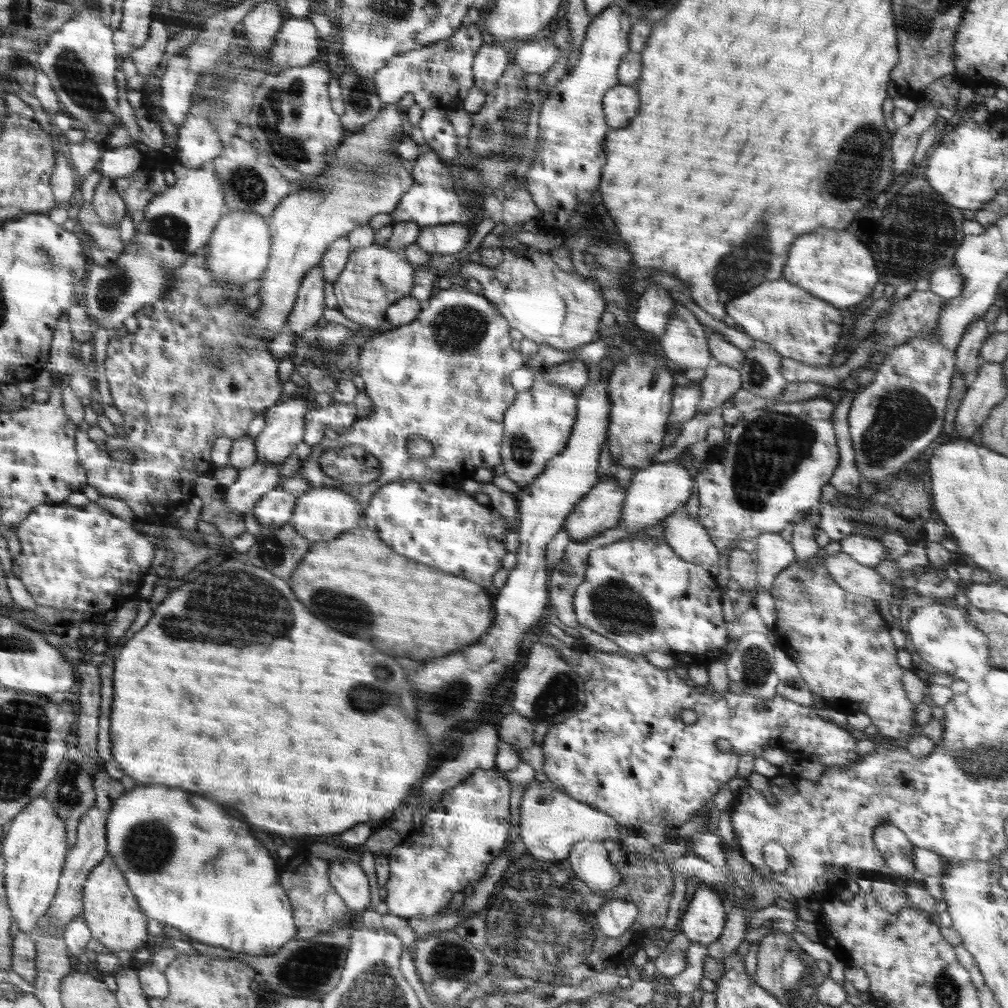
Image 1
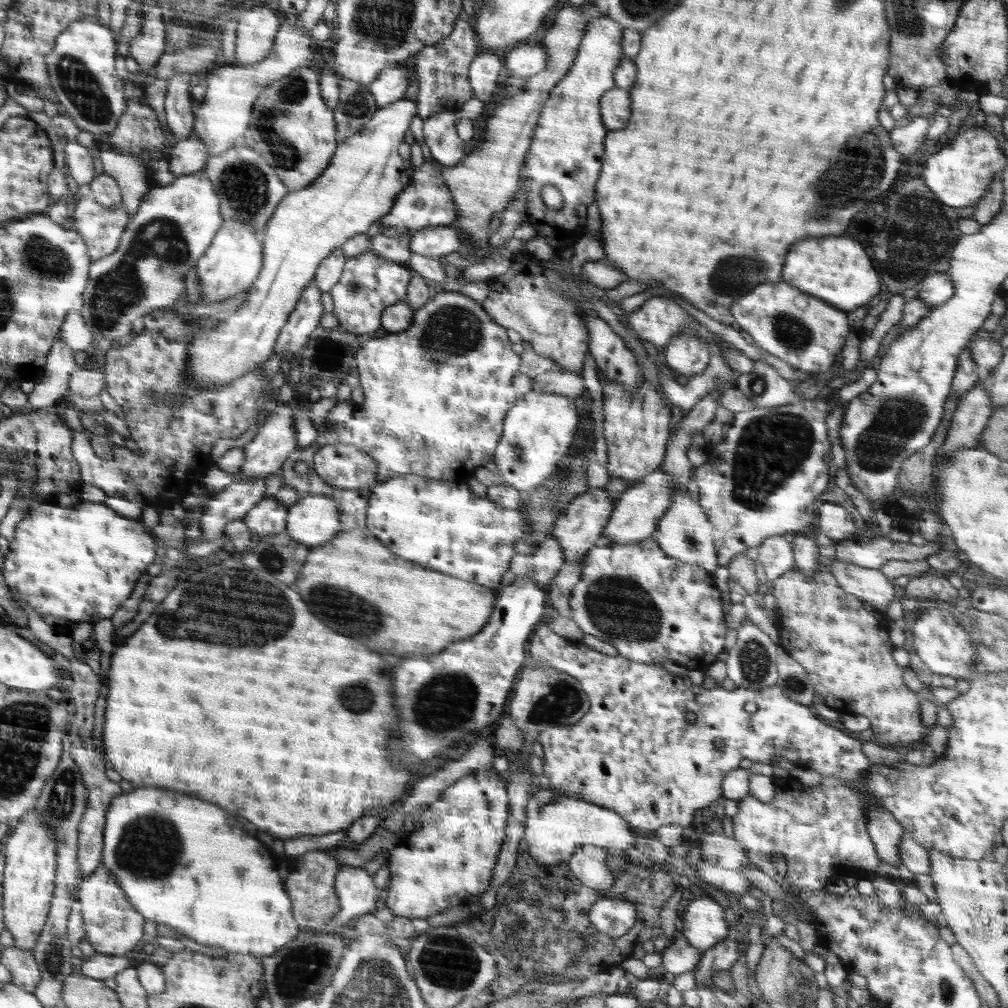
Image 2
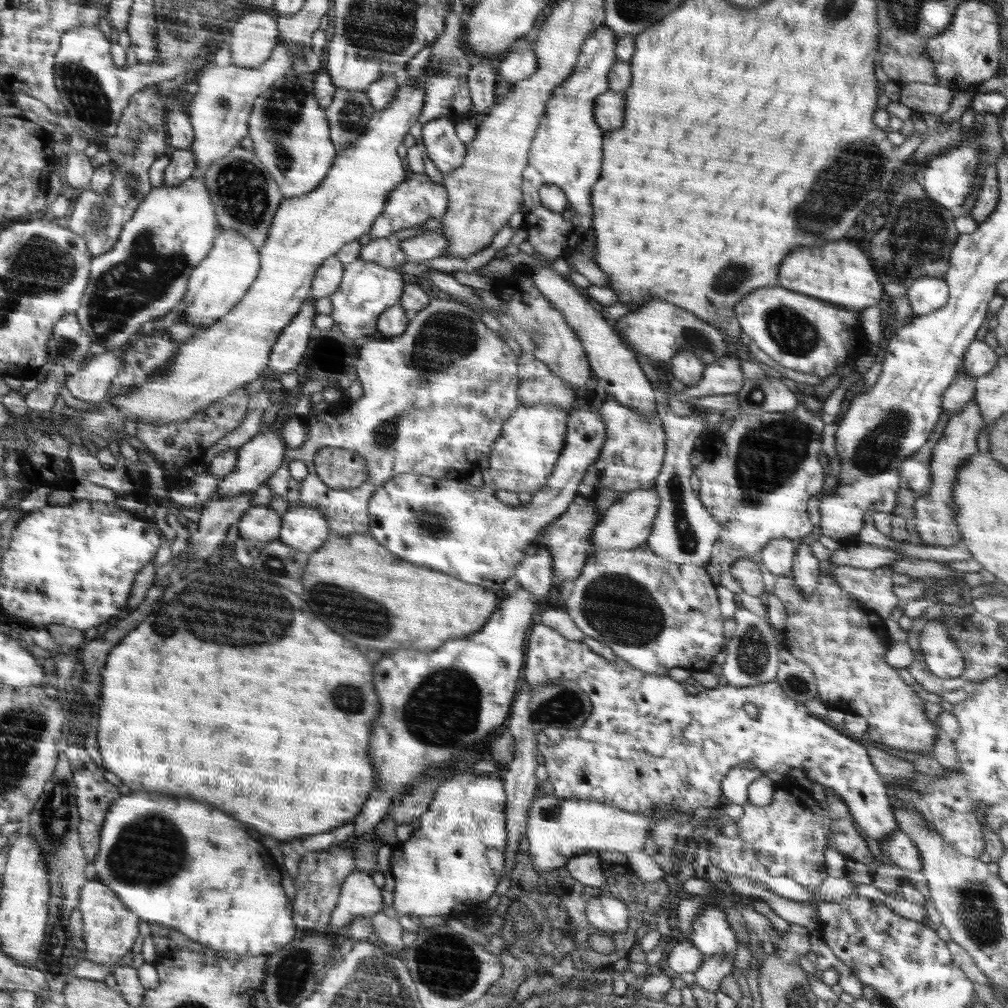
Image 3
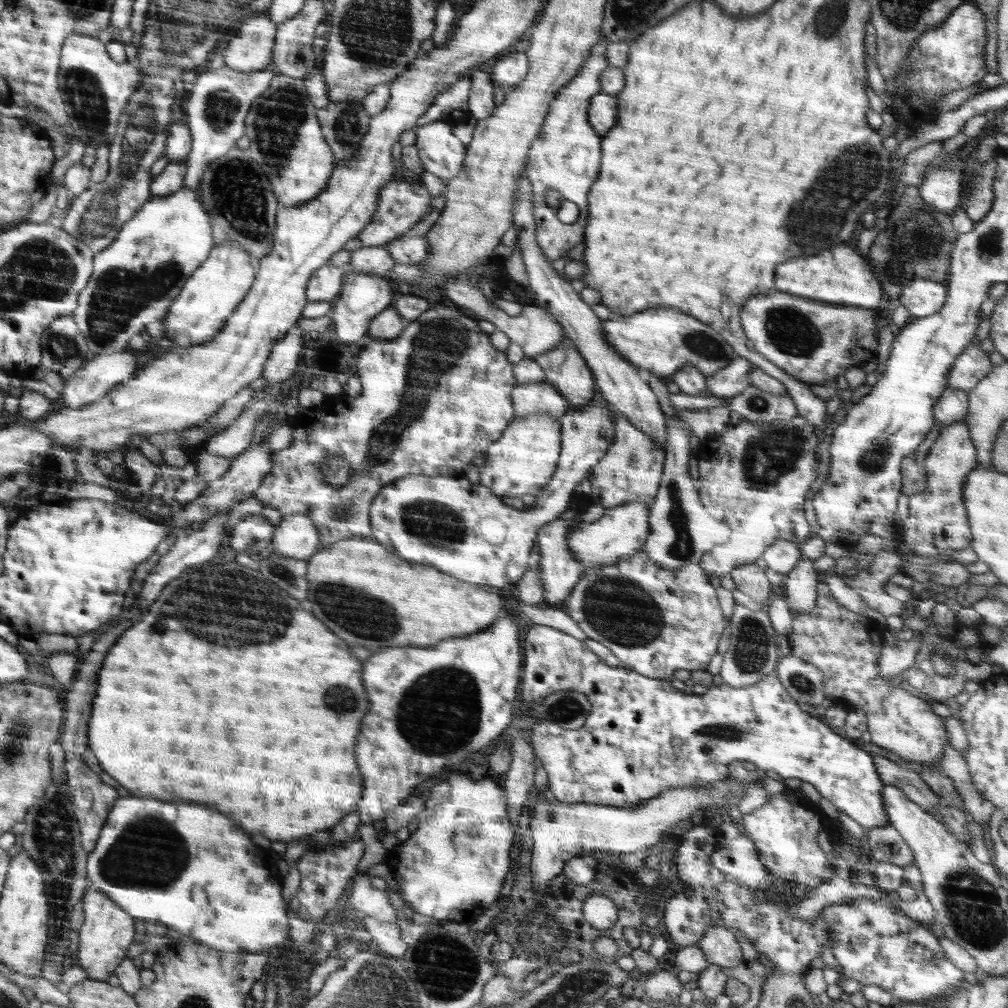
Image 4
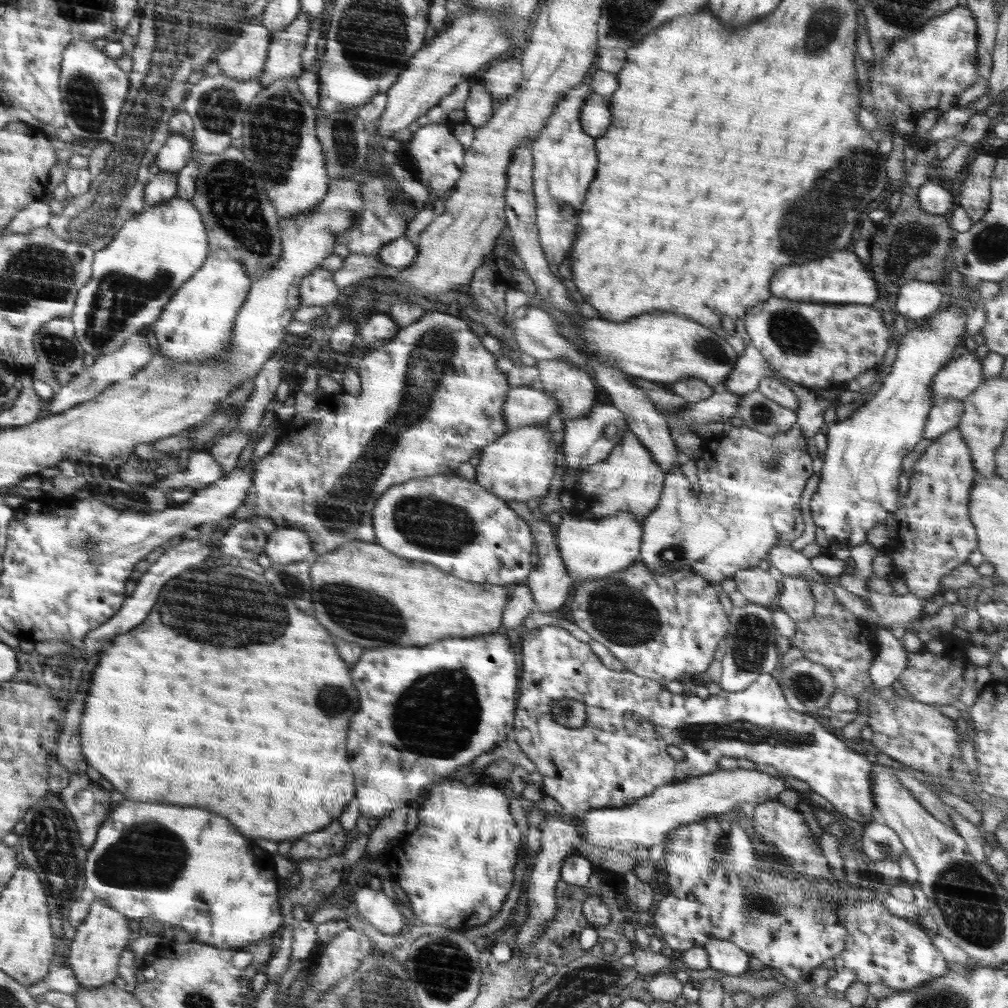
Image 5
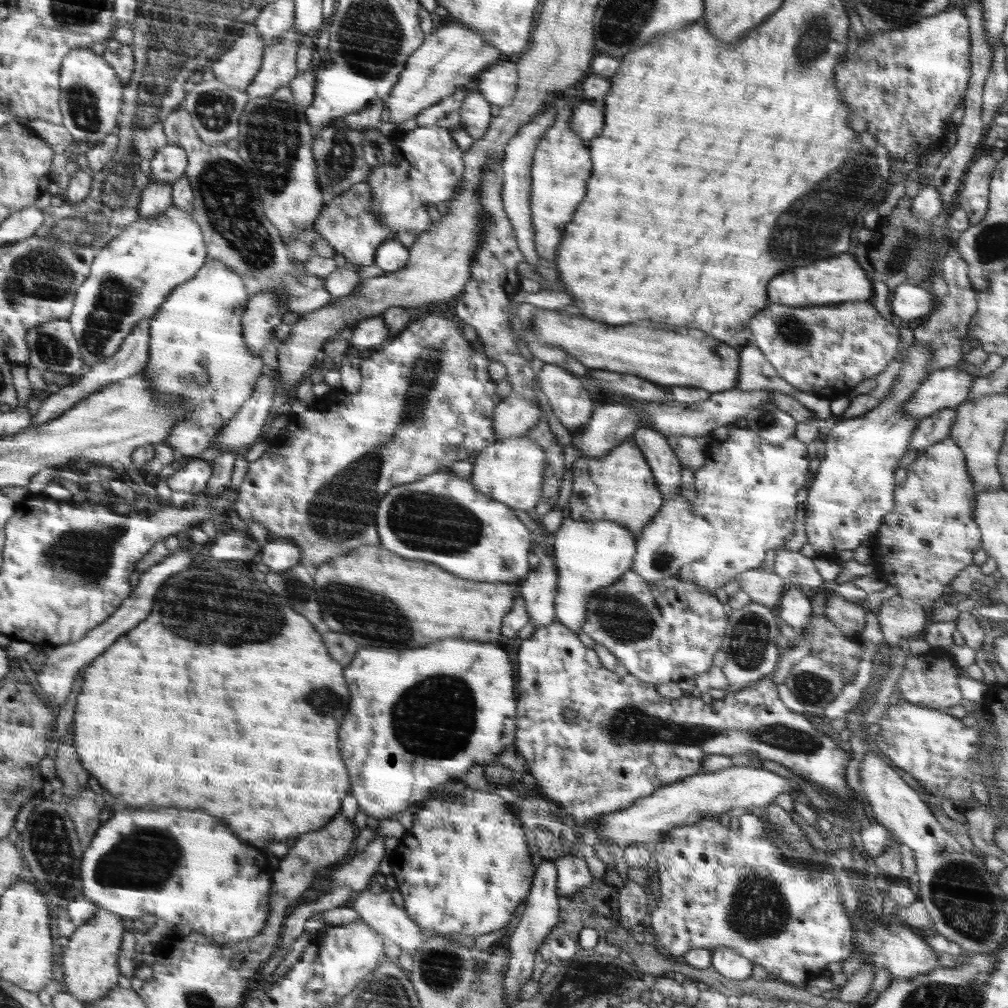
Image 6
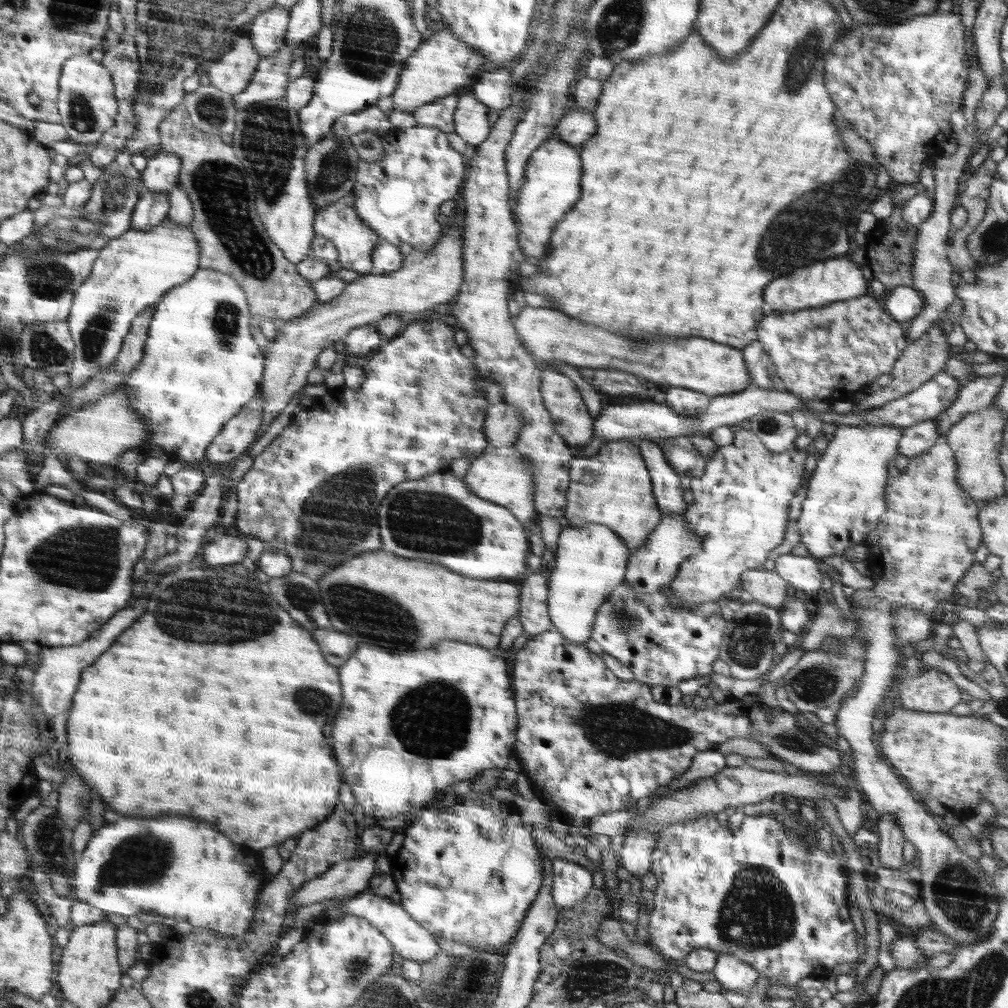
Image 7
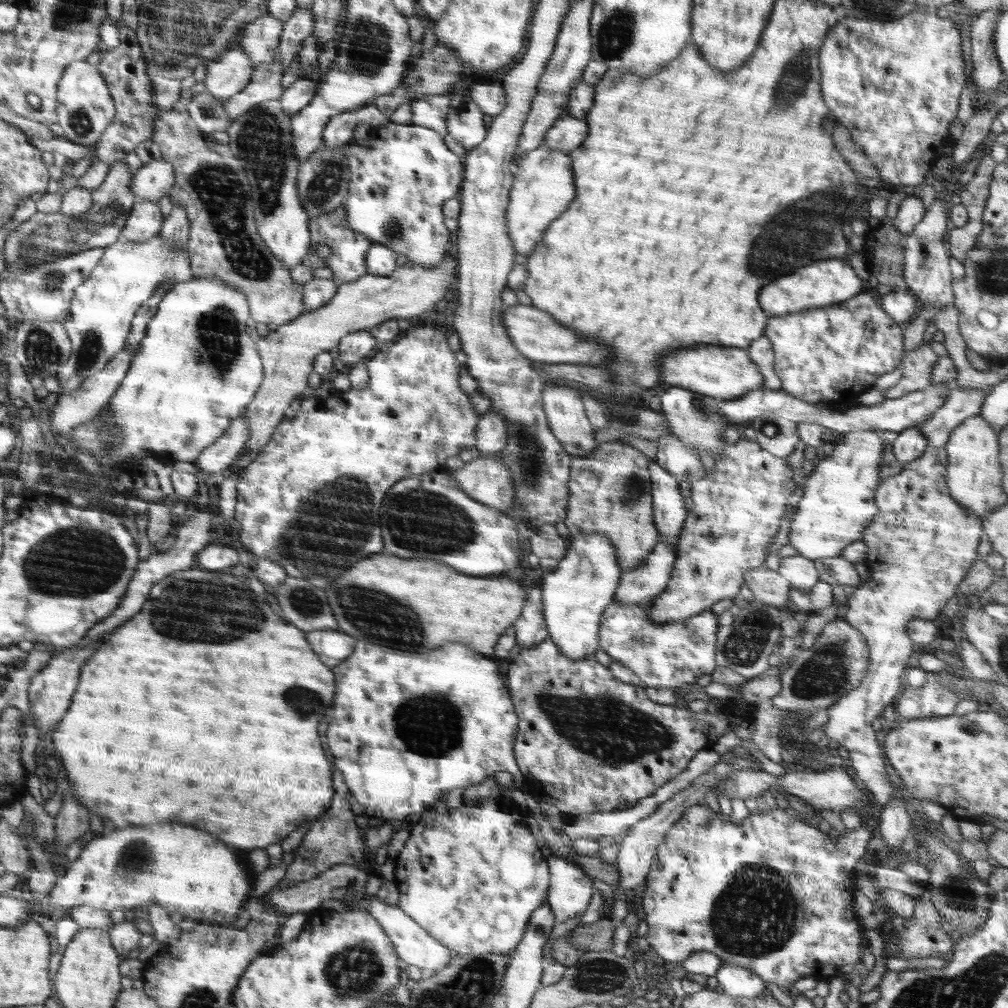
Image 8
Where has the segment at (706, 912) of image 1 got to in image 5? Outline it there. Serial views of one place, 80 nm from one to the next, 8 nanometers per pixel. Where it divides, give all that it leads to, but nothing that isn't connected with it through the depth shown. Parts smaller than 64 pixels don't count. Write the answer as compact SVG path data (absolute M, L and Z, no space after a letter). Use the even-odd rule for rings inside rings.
M713 938L704 948L712 969L732 976L749 972L749 955L729 940Z

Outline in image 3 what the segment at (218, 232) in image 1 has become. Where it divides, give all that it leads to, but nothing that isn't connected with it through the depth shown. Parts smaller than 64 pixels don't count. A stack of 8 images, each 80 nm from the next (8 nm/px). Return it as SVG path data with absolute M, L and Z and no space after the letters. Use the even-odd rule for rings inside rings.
M221 230L216 236L211 252L199 266L196 266L187 283L186 296L180 302L183 308L183 322L199 326L199 332L208 330L243 300L261 269L262 260L259 251L251 240L232 230Z

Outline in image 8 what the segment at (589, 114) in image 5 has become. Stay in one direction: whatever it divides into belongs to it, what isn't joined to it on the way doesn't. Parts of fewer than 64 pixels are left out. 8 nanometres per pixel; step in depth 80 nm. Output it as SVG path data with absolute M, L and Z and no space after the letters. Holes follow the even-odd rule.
M564 115L547 130L541 145L547 150L562 150L569 153L584 142L587 134L588 123L585 118Z

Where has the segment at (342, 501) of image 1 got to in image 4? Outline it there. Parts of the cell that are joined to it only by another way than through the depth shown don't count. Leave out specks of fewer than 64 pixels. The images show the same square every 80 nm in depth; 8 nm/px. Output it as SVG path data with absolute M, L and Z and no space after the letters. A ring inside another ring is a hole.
M304 514L284 516L275 527L271 540L276 554L288 558L310 558L320 550L319 529L314 519Z

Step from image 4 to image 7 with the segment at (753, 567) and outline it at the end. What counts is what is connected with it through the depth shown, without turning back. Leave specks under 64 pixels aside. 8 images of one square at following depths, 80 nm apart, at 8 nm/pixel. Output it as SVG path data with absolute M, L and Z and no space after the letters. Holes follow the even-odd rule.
M764 567L743 572L739 589L749 592L754 601L767 604L775 609L782 608L786 603L786 597L792 593L787 580L778 576L775 570L768 570Z

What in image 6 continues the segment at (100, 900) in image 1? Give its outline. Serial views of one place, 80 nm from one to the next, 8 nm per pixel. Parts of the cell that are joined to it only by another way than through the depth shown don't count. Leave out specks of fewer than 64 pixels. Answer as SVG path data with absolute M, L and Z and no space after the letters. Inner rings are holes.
M97 907L96 914L86 923L76 927L62 956L63 979L66 990L80 1002L96 1002L104 998L118 984L118 960L126 930L121 916Z

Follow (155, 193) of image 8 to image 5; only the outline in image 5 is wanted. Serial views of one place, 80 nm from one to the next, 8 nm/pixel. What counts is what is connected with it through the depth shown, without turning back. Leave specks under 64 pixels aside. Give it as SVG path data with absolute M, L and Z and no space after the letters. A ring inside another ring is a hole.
M182 132L171 133L169 140L158 152L155 163L159 172L179 173L192 159L192 143Z

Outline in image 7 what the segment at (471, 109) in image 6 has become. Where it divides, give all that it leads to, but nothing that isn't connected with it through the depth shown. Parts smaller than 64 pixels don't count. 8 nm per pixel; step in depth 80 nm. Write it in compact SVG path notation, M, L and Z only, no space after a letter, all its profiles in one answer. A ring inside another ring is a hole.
M472 94L458 96L453 131L466 141L468 148L474 149L487 139L493 126L493 123L488 121L489 111L489 108Z

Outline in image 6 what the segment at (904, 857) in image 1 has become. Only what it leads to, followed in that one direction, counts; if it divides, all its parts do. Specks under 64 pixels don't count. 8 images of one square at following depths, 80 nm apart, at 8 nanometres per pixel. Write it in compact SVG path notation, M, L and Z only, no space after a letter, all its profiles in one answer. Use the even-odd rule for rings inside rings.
M556 622L536 628L528 639L522 640L517 657L514 745L542 788L544 798L566 810L574 819L576 829L583 829L587 820L598 815L628 808L635 800L650 796L661 786L703 772L701 766L708 755L756 754L760 762L779 763L820 785L840 798L842 808L849 813L848 806L856 802L856 795L845 777L852 754L838 747L828 735L818 732L804 714L788 710L779 699L772 678L764 676L754 687L726 693L723 699L713 700L712 704L705 704L700 696L682 696L672 702L660 697L656 686L650 682L632 674L620 677L612 673L600 664L599 656L591 646L585 645L578 635ZM566 709L576 713L572 722L562 718Z

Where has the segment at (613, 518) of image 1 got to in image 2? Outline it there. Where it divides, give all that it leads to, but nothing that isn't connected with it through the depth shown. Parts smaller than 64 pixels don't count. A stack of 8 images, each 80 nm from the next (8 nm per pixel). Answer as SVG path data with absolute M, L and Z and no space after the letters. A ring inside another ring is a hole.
M603 487L585 492L565 506L564 513L555 518L550 536L560 543L564 562L578 564L591 548L599 544L604 525L615 508L615 502L616 500L613 501Z

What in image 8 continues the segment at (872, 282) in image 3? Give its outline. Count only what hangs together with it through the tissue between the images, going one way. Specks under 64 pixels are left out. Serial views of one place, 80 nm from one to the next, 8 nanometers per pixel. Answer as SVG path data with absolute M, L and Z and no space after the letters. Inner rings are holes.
M830 258L830 260L822 260L822 262L802 266L794 274L778 278L772 284L767 284L763 289L760 289L758 302L764 314L770 318L771 316L784 316L808 309L834 305L855 297L862 293L862 290L864 290L862 280L856 275L848 260Z

